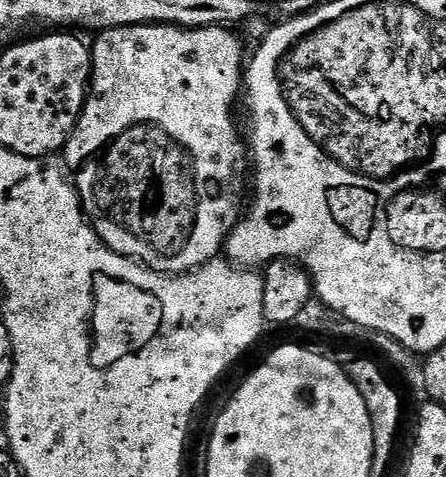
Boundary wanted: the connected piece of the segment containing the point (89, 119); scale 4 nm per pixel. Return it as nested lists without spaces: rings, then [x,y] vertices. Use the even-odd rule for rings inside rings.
[[[139,23],[133,27],[111,27],[108,31],[101,31],[95,36],[96,43],[91,44],[92,49],[92,86],[88,89],[88,100],[84,102],[82,113],[78,117],[78,125],[70,137],[70,141],[64,146],[62,158],[63,166],[73,183],[76,184],[76,191],[80,195],[80,206],[84,209],[84,214],[92,223],[92,228],[102,237],[102,241],[114,253],[122,257],[130,257],[139,263],[145,263],[152,271],[157,271],[163,275],[185,275],[188,271],[197,271],[203,263],[210,263],[225,250],[228,242],[228,234],[240,224],[240,220],[246,211],[246,199],[244,203],[244,190],[250,187],[250,151],[246,146],[246,139],[240,136],[240,131],[236,128],[236,115],[232,110],[236,107],[236,98],[241,98],[242,84],[244,82],[244,72],[246,70],[246,54],[244,47],[240,44],[240,39],[235,35],[235,30],[227,27],[203,27],[202,29],[190,29],[189,27],[171,27],[168,23]]]

